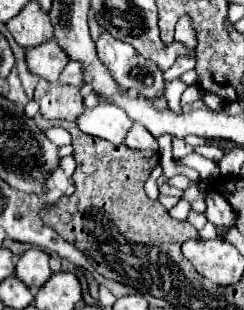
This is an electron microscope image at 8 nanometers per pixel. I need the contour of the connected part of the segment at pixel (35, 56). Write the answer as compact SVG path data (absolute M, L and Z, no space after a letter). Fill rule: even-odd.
M46 41L26 51L28 71L50 83L58 83L60 71L66 67L66 63L68 63L68 57L66 53L62 53L62 49L58 49L56 41Z

